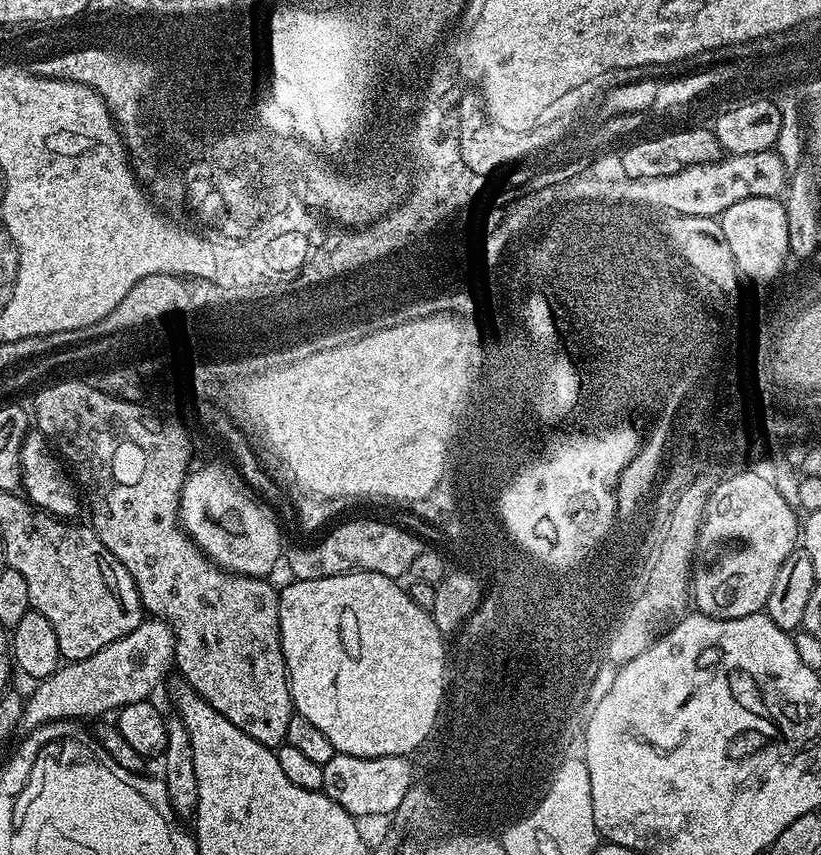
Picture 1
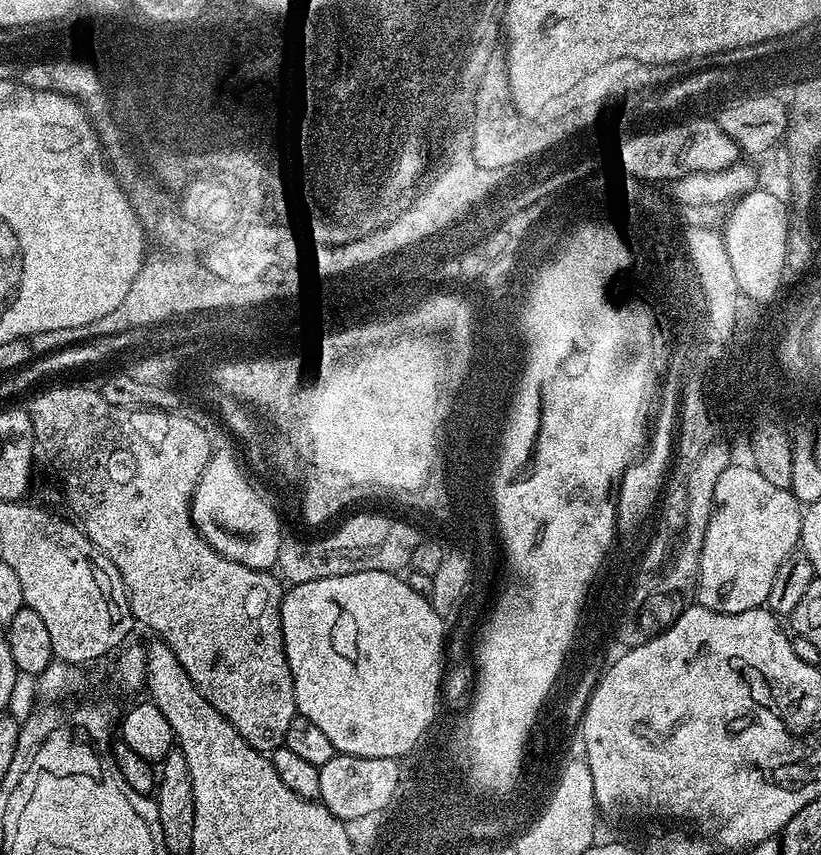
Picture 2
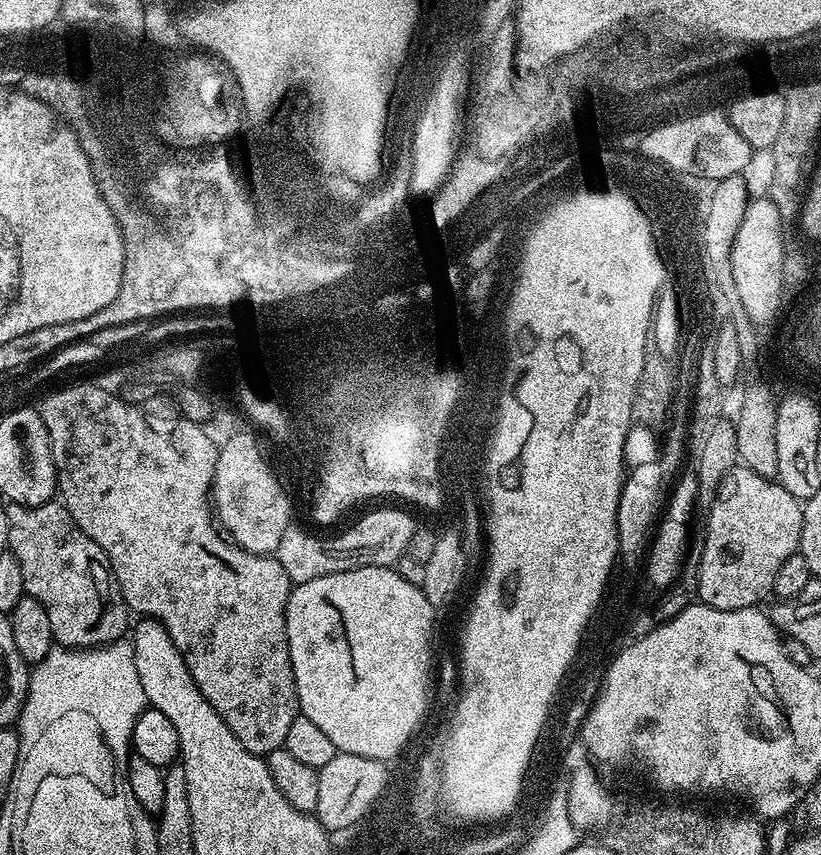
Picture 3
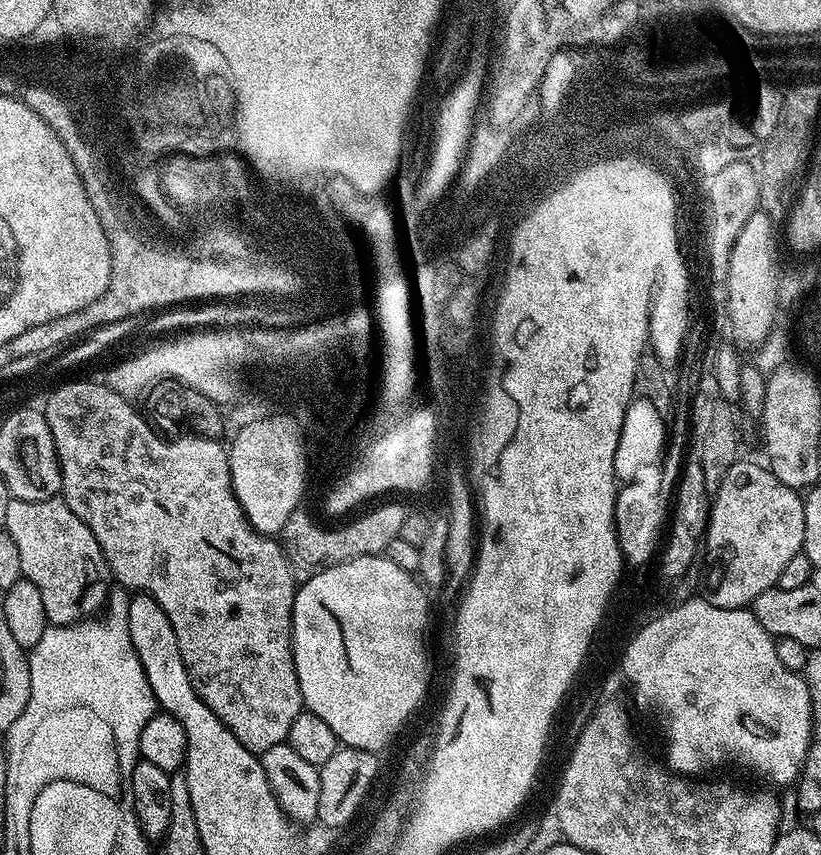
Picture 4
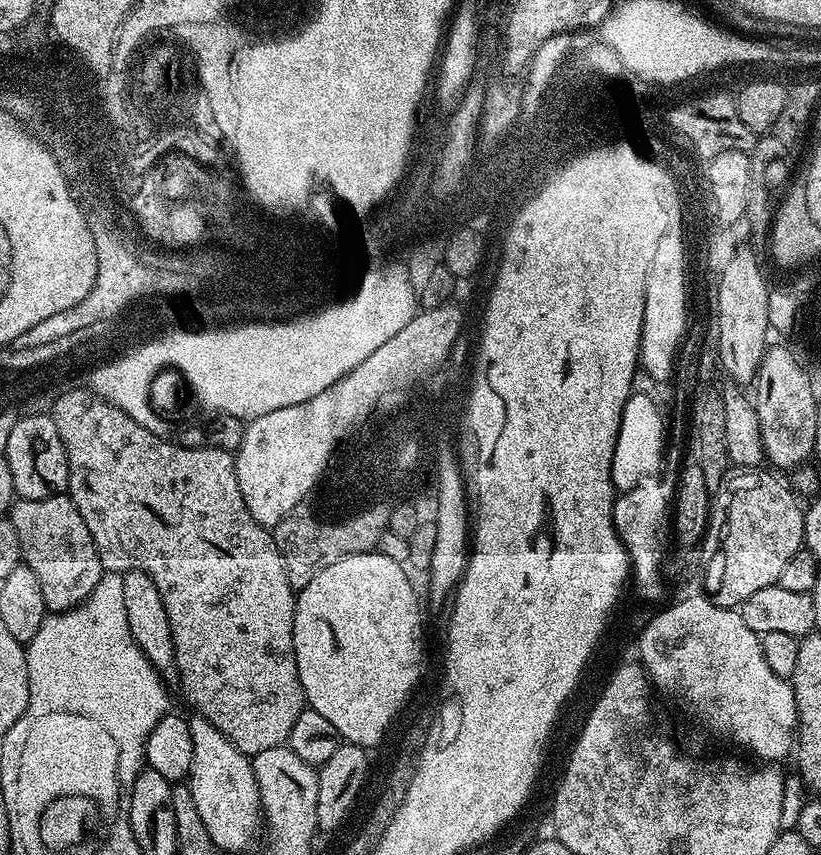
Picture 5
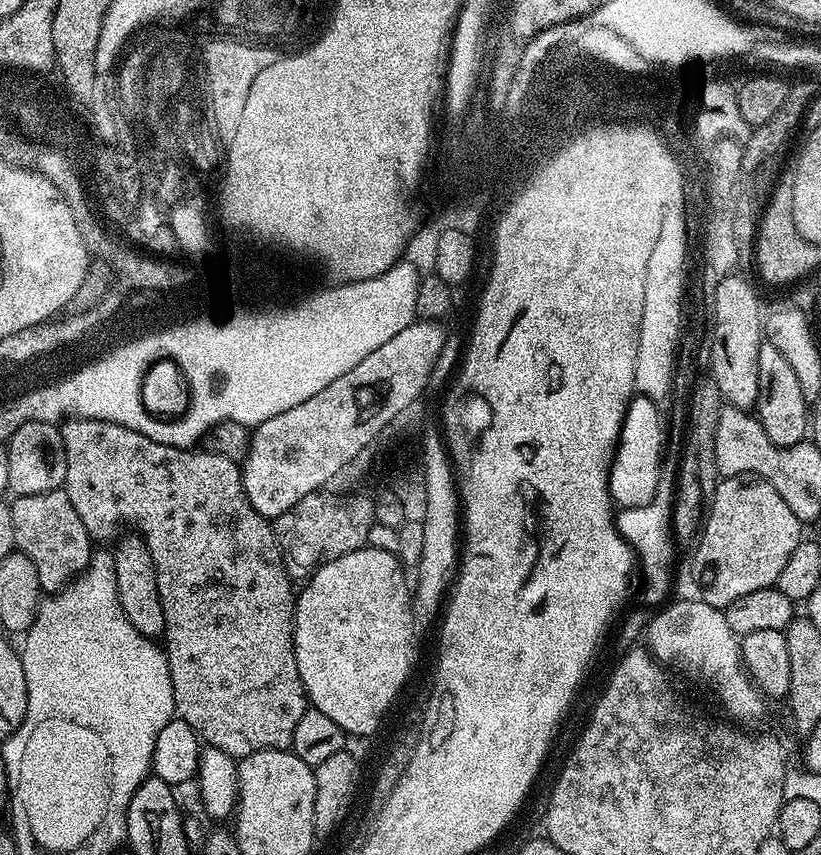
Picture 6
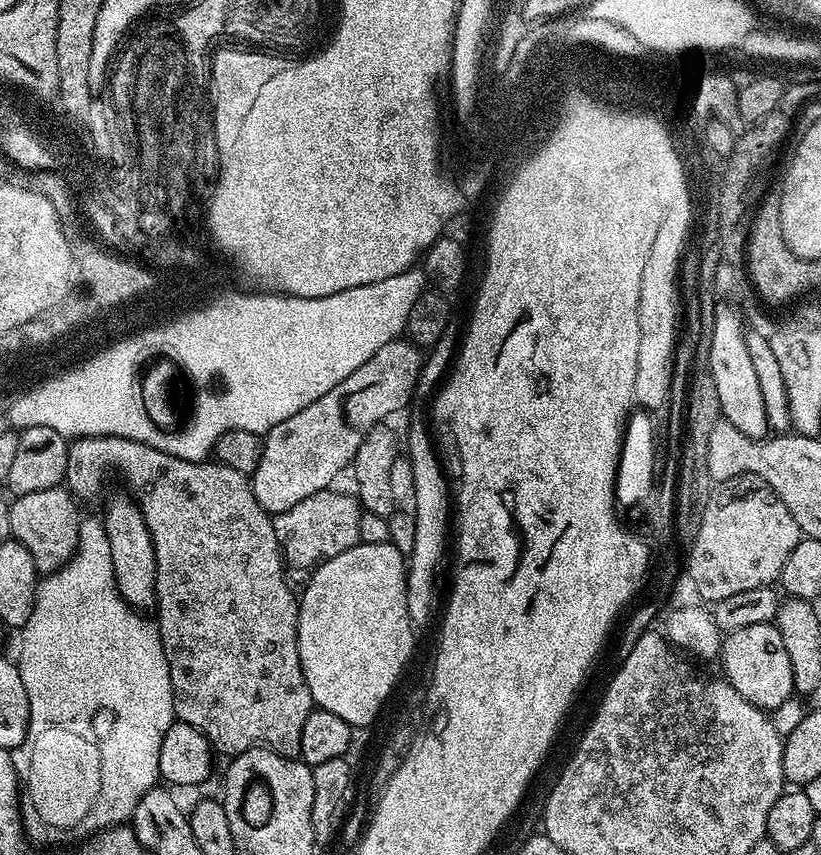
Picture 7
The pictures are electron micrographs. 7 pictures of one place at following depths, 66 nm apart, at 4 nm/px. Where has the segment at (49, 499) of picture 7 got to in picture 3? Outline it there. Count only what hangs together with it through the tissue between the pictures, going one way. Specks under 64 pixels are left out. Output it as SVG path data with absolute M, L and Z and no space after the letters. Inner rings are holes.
M49 502L33 508L8 504L8 518L8 547L22 566L24 591L42 602L46 618L50 618L53 641L64 648L99 648L101 644L111 644L113 640L121 639L130 628L128 603L119 590L114 590L114 577L106 554L81 530L78 522L74 522L72 515L64 509L63 503Z

